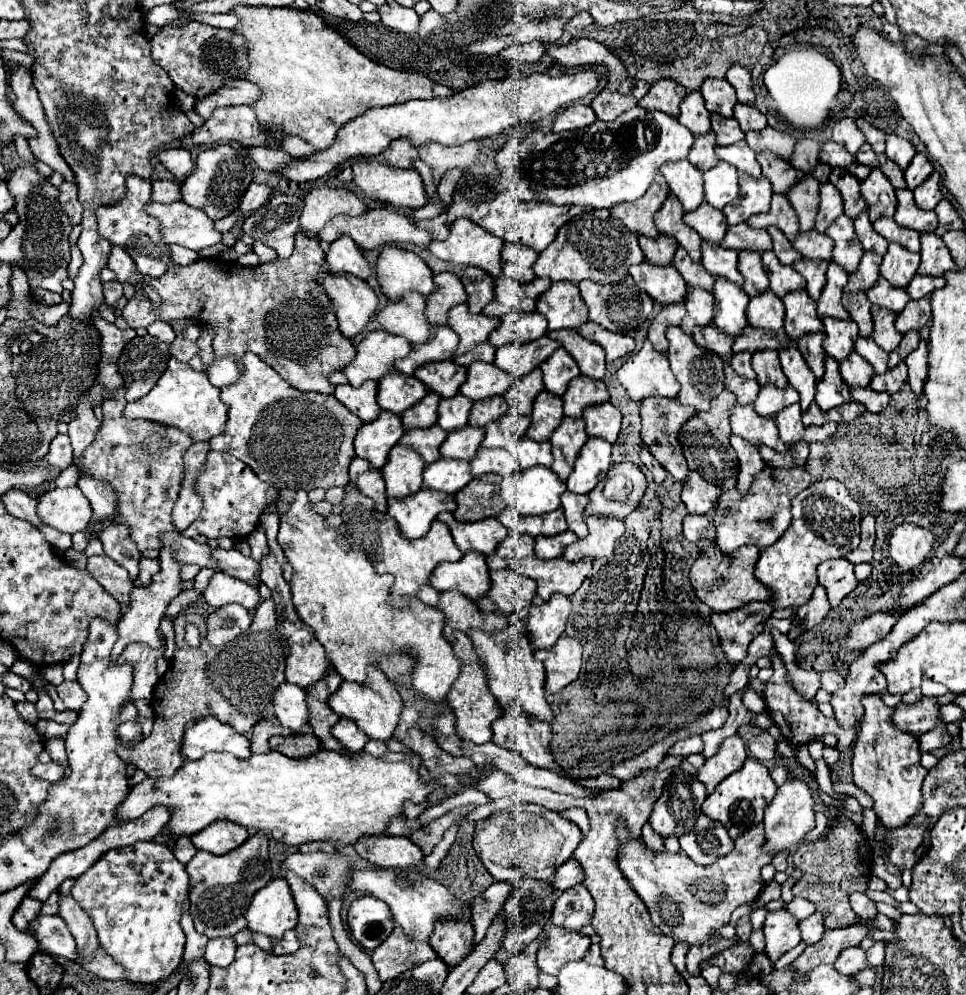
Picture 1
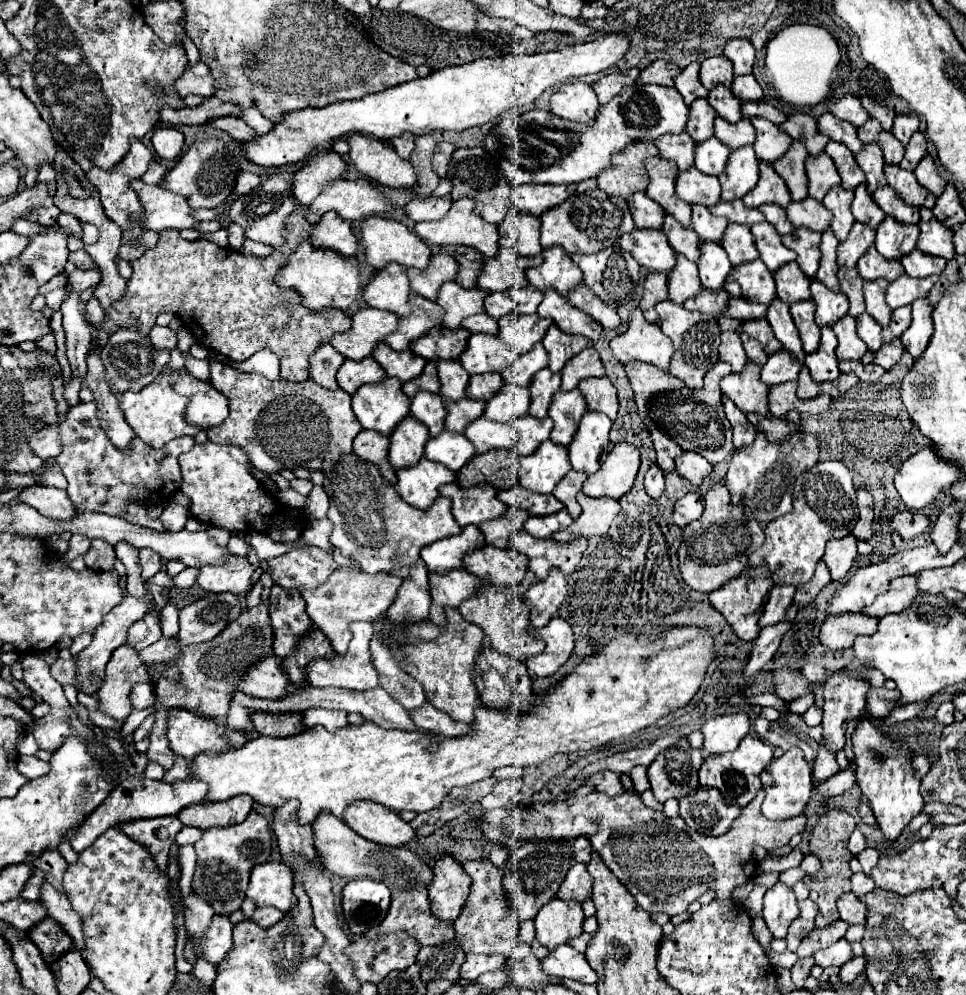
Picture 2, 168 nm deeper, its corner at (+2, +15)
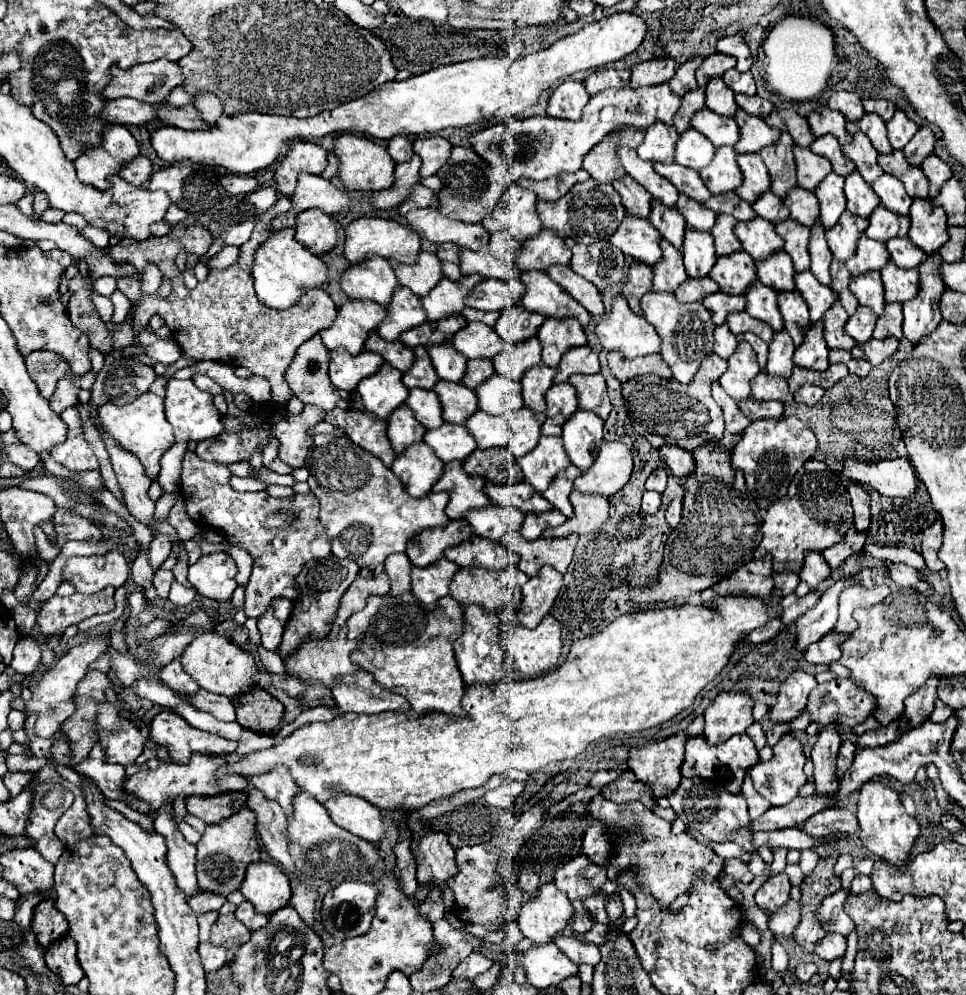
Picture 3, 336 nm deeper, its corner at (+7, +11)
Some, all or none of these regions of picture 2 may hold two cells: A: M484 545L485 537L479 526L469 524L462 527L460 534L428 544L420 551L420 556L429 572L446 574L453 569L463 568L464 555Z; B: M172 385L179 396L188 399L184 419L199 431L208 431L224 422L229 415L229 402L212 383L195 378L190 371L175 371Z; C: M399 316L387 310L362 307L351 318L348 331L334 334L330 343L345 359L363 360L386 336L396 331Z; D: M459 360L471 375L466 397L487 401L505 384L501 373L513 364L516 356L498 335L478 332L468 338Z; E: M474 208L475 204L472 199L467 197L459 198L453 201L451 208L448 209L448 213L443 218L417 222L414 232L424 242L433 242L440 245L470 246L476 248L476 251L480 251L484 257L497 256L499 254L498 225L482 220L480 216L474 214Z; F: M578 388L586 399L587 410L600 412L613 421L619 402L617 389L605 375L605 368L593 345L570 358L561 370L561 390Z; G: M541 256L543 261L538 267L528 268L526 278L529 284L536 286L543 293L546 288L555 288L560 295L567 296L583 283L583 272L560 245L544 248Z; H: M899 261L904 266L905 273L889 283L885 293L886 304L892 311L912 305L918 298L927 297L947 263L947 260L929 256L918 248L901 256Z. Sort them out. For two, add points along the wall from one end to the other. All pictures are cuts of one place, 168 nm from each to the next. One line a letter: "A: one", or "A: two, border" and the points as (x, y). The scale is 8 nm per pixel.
A: one
B: one
C: one
D: two, border (500, 373), (492, 371), (471, 375)
E: one
F: two, border (604, 375), (585, 377), (577, 387)
G: one
H: two, border (904, 273), (912, 277), (937, 275)

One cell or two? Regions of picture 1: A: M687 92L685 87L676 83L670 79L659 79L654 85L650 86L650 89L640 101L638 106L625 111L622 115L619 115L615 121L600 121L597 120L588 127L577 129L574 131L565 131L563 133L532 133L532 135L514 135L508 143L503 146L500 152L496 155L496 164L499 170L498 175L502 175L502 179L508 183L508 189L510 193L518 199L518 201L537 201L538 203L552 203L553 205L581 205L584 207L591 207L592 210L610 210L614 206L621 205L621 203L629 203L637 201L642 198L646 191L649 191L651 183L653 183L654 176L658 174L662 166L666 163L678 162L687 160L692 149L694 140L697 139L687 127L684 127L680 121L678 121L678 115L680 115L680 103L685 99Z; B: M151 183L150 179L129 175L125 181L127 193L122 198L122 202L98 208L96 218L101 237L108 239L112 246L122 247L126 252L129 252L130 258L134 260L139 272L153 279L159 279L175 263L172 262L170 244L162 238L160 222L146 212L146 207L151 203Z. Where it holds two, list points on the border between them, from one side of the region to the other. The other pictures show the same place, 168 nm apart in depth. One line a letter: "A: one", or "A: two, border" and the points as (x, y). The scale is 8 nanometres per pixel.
A: two, border (638, 106), (642, 106), (647, 110), (661, 110), (676, 118)
B: one

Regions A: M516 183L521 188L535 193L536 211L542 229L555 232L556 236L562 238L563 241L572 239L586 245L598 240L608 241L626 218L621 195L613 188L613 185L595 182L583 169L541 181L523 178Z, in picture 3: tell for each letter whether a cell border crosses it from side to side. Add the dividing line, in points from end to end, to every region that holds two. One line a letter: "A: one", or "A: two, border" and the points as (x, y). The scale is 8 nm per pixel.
A: two, border (589, 177), (578, 182), (558, 199), (537, 201)

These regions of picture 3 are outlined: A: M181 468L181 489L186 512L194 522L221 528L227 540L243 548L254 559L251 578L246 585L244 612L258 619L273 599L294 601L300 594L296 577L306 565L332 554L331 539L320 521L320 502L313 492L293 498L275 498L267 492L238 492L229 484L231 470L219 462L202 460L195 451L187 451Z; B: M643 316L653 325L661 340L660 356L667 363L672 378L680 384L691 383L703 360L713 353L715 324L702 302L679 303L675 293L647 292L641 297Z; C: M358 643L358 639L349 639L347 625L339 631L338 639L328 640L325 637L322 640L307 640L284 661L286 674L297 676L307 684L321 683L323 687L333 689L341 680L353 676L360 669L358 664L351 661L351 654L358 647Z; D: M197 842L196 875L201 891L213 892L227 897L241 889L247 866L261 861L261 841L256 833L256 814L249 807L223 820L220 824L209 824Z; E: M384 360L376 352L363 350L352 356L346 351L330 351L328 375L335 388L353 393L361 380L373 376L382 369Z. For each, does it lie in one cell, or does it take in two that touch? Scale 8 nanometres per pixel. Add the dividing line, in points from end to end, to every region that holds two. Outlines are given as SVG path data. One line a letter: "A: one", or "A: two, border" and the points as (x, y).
A: one
B: one
C: one
D: one
E: one

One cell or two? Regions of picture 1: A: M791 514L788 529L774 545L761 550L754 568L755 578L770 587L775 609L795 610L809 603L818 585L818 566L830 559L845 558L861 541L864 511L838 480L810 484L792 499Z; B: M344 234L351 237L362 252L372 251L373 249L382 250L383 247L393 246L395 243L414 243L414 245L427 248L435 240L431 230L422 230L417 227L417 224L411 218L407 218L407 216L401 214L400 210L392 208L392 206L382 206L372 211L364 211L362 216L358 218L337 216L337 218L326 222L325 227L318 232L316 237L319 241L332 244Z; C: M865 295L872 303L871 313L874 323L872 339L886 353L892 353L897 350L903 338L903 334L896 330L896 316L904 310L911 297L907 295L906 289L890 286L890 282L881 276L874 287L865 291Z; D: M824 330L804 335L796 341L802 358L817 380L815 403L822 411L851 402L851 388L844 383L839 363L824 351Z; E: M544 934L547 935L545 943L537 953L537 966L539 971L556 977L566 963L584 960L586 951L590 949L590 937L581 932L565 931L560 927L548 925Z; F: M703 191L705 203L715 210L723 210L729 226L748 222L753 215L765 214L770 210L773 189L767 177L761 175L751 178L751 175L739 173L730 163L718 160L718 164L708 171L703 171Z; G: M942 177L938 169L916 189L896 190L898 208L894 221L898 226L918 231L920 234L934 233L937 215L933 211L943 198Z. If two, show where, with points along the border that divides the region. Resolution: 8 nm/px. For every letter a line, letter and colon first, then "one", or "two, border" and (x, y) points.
A: one
B: one
C: two, border (872, 306), (879, 306), (896, 314)
D: two, border (827, 356), (824, 359), (823, 375), (817, 381)
E: one
F: two, border (740, 173), (737, 176), (740, 193), (736, 200), (727, 205), (723, 210)
G: two, border (913, 190), (913, 201), (920, 208), (932, 210)

